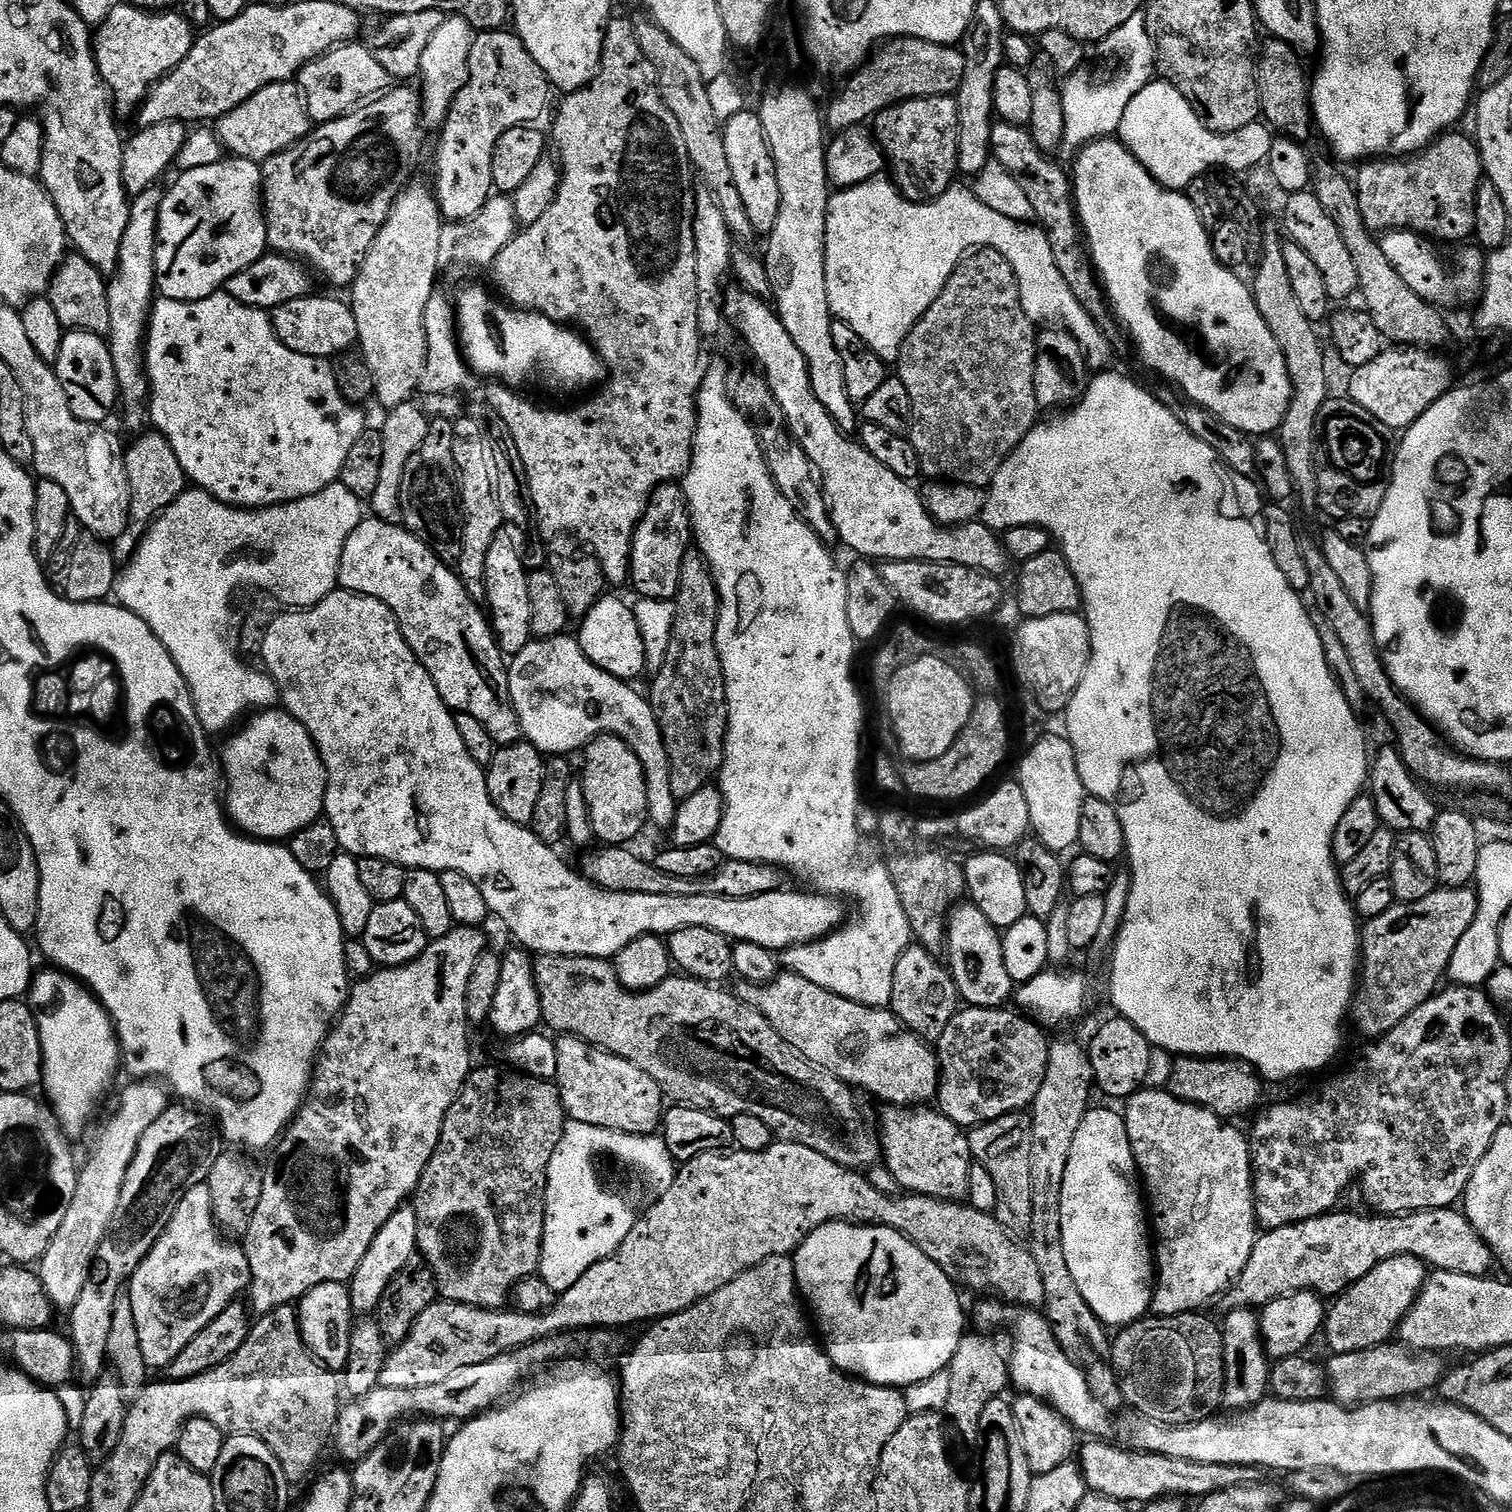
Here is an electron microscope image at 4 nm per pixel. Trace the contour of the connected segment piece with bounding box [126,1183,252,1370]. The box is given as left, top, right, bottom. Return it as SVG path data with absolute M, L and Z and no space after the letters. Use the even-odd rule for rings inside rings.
M207 1183L194 1186L194 1190L190 1190L182 1202L178 1202L178 1210L174 1218L170 1218L162 1238L154 1242L150 1254L146 1254L144 1261L132 1273L126 1288L126 1294L134 1306L134 1322L138 1325L138 1338L142 1341L142 1358L146 1358L149 1369L167 1369L174 1358L178 1358L178 1354L182 1354L182 1350L194 1342L196 1335L206 1330L206 1326L210 1326L210 1322L214 1322L214 1318L218 1318L226 1306L233 1304L239 1297L236 1295L239 1292L241 1295L251 1283L252 1275L243 1247L236 1242L225 1242L216 1226Z

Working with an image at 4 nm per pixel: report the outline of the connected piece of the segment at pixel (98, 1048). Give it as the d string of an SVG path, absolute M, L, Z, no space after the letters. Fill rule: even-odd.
M59 970L48 971L52 972L41 976L39 973L30 989L30 1003L38 1010L36 1021L42 1038L42 1089L65 1136L77 1138L95 1114L96 1103L107 1094L116 1071L121 1071L120 1039L107 1010L75 976Z

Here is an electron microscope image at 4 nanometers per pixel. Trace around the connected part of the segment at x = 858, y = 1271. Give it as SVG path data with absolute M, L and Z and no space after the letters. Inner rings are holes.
M851 1222L823 1224L801 1242L794 1253L794 1263L796 1287L810 1312L812 1307L816 1315L825 1354L837 1370L867 1384L903 1390L911 1384L926 1382L926 1378L947 1369L954 1350L958 1350L958 1342L966 1335L966 1308L964 1312L960 1305L957 1285L914 1242L892 1228Z

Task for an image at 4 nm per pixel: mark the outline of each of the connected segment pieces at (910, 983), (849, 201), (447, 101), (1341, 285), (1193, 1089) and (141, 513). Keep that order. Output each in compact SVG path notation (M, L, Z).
M915 942L909 944L902 958L898 958L898 966L894 966L894 990L890 990L890 1011L915 1036L921 1036L929 1042L938 1040L962 1004L951 971L936 959L937 953Z
M989 166L975 177L976 195L953 183L936 200L917 202L907 200L895 183L888 178L877 178L862 182L853 188L839 189L829 199L826 218L826 290L830 310L835 319L846 322L878 358L892 366L900 359L900 351L914 326L930 310L934 298L942 294L950 274L970 251L992 248L1002 254L1010 263L1018 278L1022 308L1026 316L1035 324L1059 327L1071 333L1084 350L1091 371L1107 369L1112 358L1113 343L1103 330L1093 322L1092 315L1078 302L1073 290L1062 277L1062 272L1054 262L1054 252L1043 228L1032 223L1036 220L1034 206L1026 199L1026 193L999 166Z
M452 14L442 22L442 26L438 26L434 38L430 38L426 51L422 53L419 79L424 80L424 120L433 130L439 129L447 120L457 94L464 89L464 83L468 80L470 50L476 38L477 33L468 19Z
M1311 190L1293 192L1287 199L1284 204L1285 229L1283 228L1286 236L1288 231L1287 239L1293 244L1302 246L1302 250L1306 250L1306 255L1314 261L1314 266L1318 266L1318 271L1326 282L1326 294L1333 302L1355 297L1360 290L1358 270L1354 266L1350 249L1344 245L1338 226L1334 226L1334 218L1326 214L1322 202L1318 202L1315 192Z
M1182 1056L1172 1065L1166 1091L1182 1102L1190 1102L1210 1110L1218 1117L1236 1118L1232 1116L1244 1116L1252 1111L1255 1113L1261 1107L1260 1099L1264 1096L1264 1087L1266 1084L1260 1073L1244 1060Z
M155 430L145 431L137 435L136 440L131 445L127 445L124 454L124 465L126 466L126 478L128 479L128 489L130 490L130 506L128 507L128 525L118 534L118 538L111 541L110 547L112 556L116 559L117 565L123 566L131 560L133 554L138 550L142 538L148 532L148 527L171 506L179 496L189 487L188 475L182 470L182 462L178 462L178 454L170 446L170 442L161 432Z

